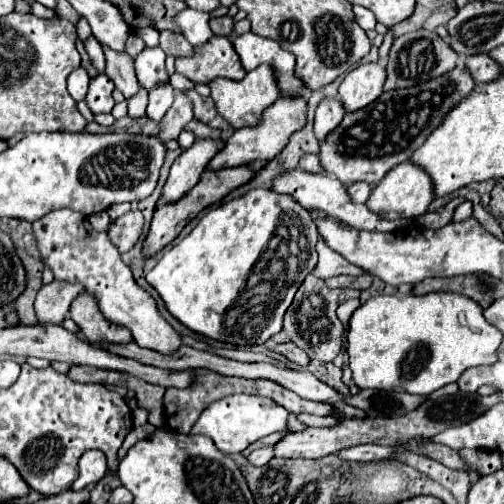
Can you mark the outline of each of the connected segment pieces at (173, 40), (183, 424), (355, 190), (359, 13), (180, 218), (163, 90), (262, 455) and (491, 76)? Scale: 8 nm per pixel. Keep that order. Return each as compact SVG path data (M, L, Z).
M160 32L160 48L166 52L166 56L174 58L184 58L192 56L194 48L188 44L188 40L182 34L172 34L172 32Z
M196 370L196 374L200 374L200 378L196 380L196 386L188 388L188 390L176 390L176 388L168 388L166 396L164 396L164 408L166 408L166 424L182 434L188 434L190 428L194 426L194 422L198 420L198 416L204 412L204 408L216 400L222 400L226 396L232 394L256 394L256 396L264 396L270 398L274 402L280 402L280 406L284 406L290 414L300 414L300 412L308 412L308 414L316 414L316 416L328 416L332 406L324 404L324 402L312 402L312 400L304 400L296 394L292 394L290 390L284 390L284 386L276 384L276 382L268 382L268 380L244 380L244 378L232 378L232 376L222 376L210 370Z
M354 182L348 186L348 194L352 196L354 202L366 202L372 190L374 190L374 186L368 182Z
M354 6L354 18L362 30L374 30L374 26L376 26L376 18L368 8Z
M238 166L238 168L222 168L218 172L214 170L206 170L200 178L200 182L188 192L184 194L178 202L172 202L172 204L158 204L156 212L154 212L154 218L152 218L152 226L150 226L150 232L146 236L146 242L144 242L144 254L150 256L158 250L162 250L166 244L170 244L180 232L182 228L192 220L196 218L204 208L220 202L228 192L232 192L234 188L250 182L254 178L254 172L250 166Z
M160 84L150 92L150 102L146 109L146 116L152 122L160 122L164 118L164 114L168 112L168 108L174 102L174 88L170 84Z
M260 446L260 448L256 448L256 450L248 456L248 462L254 464L254 466L264 466L264 464L268 464L272 458L274 458L274 446Z
M488 54L468 56L466 58L466 68L476 82L492 82L502 74L500 64L496 64L496 60Z

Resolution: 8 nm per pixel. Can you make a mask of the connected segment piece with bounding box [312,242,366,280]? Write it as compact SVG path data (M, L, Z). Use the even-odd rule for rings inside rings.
M318 242L316 250L318 250L318 264L312 270L312 274L322 280L340 274L352 274L352 276L366 274L364 270L356 270L356 266L352 266L350 262L344 262L344 258L340 258L340 254L336 254L332 248L324 246L324 242Z

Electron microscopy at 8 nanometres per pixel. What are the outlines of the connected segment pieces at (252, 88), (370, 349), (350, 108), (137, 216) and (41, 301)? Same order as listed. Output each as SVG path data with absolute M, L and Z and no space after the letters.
M262 64L260 68L250 70L242 80L228 80L228 78L216 78L210 82L212 88L212 100L216 104L218 114L230 122L230 126L244 128L244 126L256 126L262 120L262 112L274 104L274 100L280 96L280 88L276 84L276 76L272 66Z
M432 292L428 296L376 296L356 308L350 318L348 332L348 362L354 384L364 390L402 390L408 394L430 396L434 390L458 382L464 370L474 366L488 366L496 362L496 350L500 346L500 330L482 318L482 308L470 298Z
M376 62L360 64L348 72L338 88L338 98L346 112L356 112L372 104L384 86L384 68Z
M132 208L128 214L120 216L114 222L114 226L108 230L108 238L118 248L118 252L124 254L124 252L132 250L134 244L138 242L140 234L142 234L142 226L144 226L144 218L142 218L140 210Z
M52 280L50 284L42 286L34 302L40 324L60 324L70 310L72 300L82 292L82 284L72 284L66 280Z

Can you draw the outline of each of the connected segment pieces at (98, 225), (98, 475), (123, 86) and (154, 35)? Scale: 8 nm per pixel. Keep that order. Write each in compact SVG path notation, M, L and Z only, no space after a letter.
M102 211L96 214L92 214L89 217L89 221L96 231L106 231L108 225L110 224L110 217L106 211Z
M98 450L84 452L78 466L80 466L80 476L72 484L72 490L82 490L88 484L94 484L94 482L102 480L104 474L106 474L106 470L108 470L106 462L104 462L104 454L100 454Z
M104 50L106 54L106 74L112 78L118 90L122 90L124 98L132 98L138 94L140 86L134 74L134 60L128 54L116 54L114 50Z
M142 28L135 30L135 33L143 40L147 47L156 47L159 45L159 32L154 28Z

